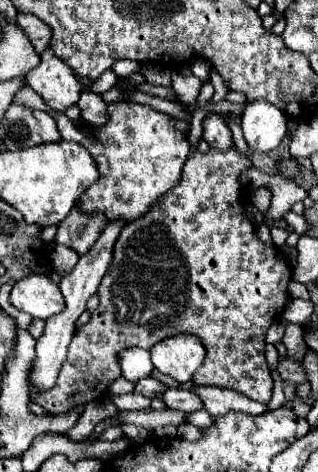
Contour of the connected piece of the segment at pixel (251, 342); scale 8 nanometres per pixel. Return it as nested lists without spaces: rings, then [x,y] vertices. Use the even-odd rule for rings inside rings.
[[[235,144],[227,150],[209,148],[205,154],[195,150],[183,166],[179,184],[163,194],[147,214],[125,224],[113,250],[113,262],[97,290],[97,310],[87,324],[75,330],[57,384],[49,390],[39,390],[29,380],[29,398],[33,402],[57,416],[97,401],[106,394],[111,382],[121,376],[121,368],[115,360],[119,350],[127,346],[149,348],[165,340],[165,336],[181,332],[201,336],[207,350],[203,364],[193,375],[197,386],[231,388],[257,402],[271,400],[273,378],[265,362],[265,334],[277,314],[283,312],[291,268],[277,248],[259,242],[255,224],[245,216],[243,204],[249,192],[241,190],[239,176],[249,168],[253,168],[251,158],[243,156]]]

